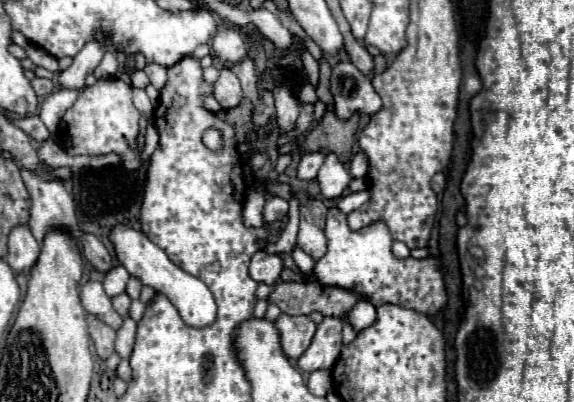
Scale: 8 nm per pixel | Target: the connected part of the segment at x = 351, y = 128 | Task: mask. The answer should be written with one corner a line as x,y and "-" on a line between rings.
326,111
322,121
304,137
300,153
334,153
342,163
348,163
352,157
352,143
358,131
358,115
348,121
338,119
332,111

